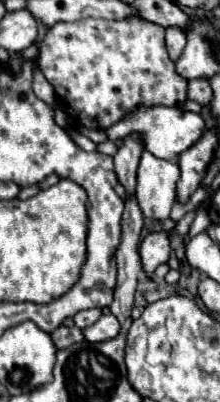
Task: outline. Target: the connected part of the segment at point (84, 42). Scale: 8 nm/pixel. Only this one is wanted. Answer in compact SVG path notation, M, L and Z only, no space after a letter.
M141 17L129 19L79 19L73 23L55 23L39 45L37 67L53 85L61 109L87 129L107 129L137 105L179 105L187 101L187 81L177 75L175 61L165 47L165 29Z

